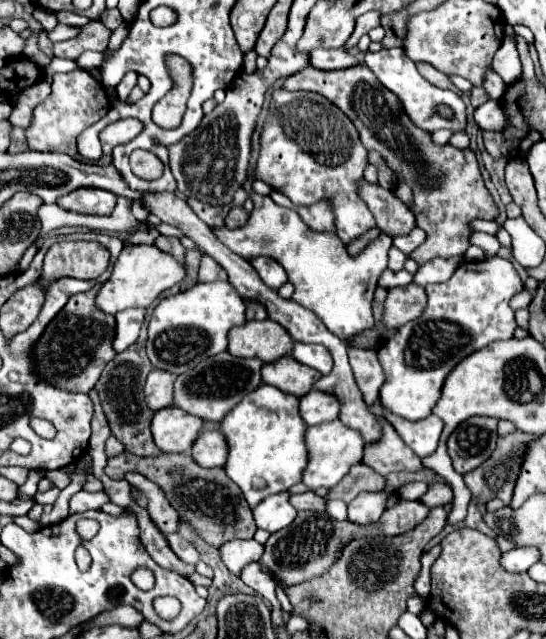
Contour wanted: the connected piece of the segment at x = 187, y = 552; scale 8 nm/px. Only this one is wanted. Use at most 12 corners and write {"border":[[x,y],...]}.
{"border":[[166,535],[170,549],[190,565],[198,551],[180,535]]}

